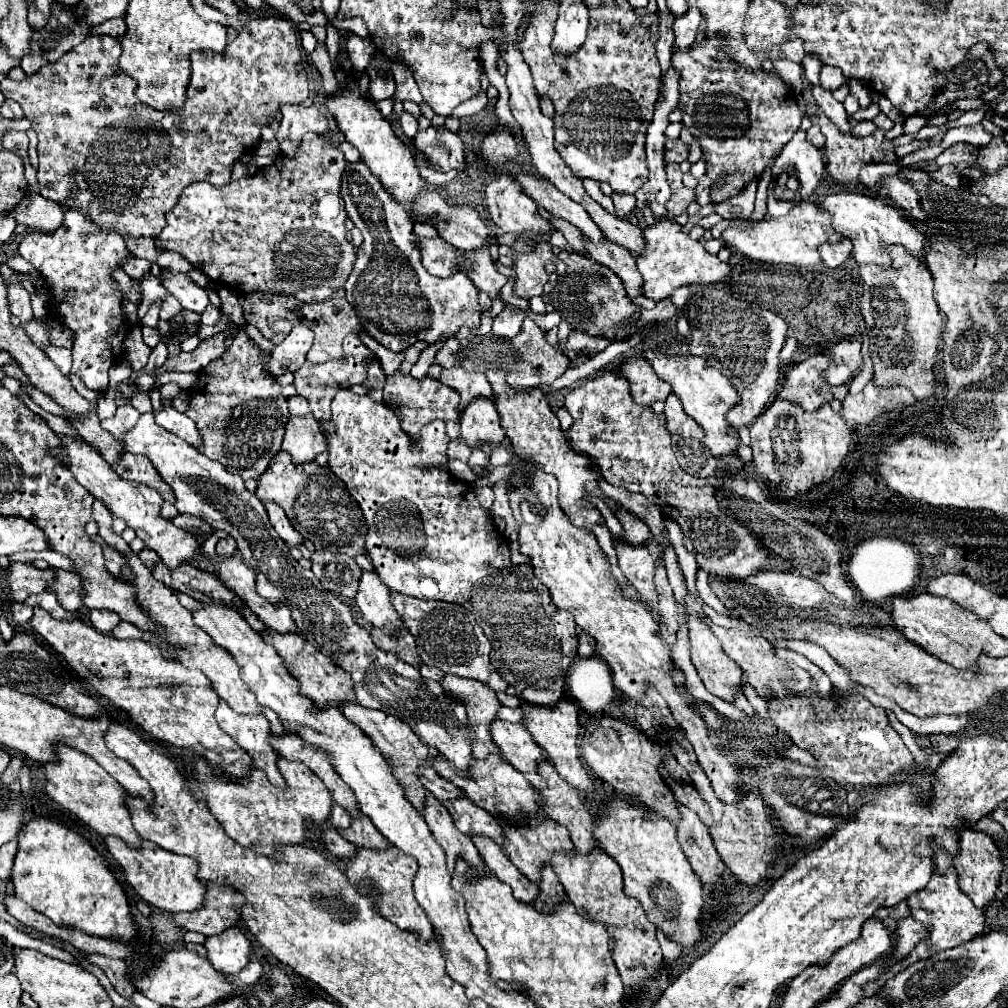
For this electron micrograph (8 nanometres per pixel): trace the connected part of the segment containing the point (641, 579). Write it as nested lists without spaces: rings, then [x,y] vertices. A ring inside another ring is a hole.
[[[655,540],[643,546],[617,544],[617,558],[621,572],[637,588],[639,596],[649,606],[655,606],[657,602],[657,594],[653,588],[653,568],[655,568],[655,558],[659,556],[663,556],[663,548]]]

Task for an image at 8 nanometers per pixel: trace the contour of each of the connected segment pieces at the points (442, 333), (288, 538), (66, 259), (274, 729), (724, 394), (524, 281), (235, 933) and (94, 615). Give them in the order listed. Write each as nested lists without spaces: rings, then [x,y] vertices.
[[[363,162],[351,164],[345,170],[341,198],[345,200],[347,216],[363,234],[363,244],[357,250],[357,260],[345,284],[345,298],[355,308],[369,336],[391,352],[403,352],[417,342],[435,344],[453,338],[461,326],[469,330],[479,328],[479,290],[459,270],[453,270],[445,280],[423,268],[411,216]]]
[[[265,502],[265,508],[267,508],[267,514],[269,514],[269,522],[275,528],[275,532],[279,534],[279,538],[285,540],[289,546],[299,546],[303,538],[301,538],[299,532],[295,532],[291,522],[287,520],[283,508],[275,502]]]
[[[79,210],[65,212],[63,224],[55,232],[29,232],[17,252],[31,262],[47,280],[51,290],[51,308],[55,316],[73,332],[73,368],[89,390],[103,392],[109,384],[107,370],[117,360],[117,348],[123,346],[123,338],[129,330],[129,322],[123,314],[123,294],[117,288],[111,272],[129,258],[123,238],[115,230],[103,230]]]
[[[266,707],[263,715],[271,723],[271,732],[274,735],[280,736],[280,735],[286,735],[286,734],[288,735],[292,733],[291,730],[283,726],[283,722],[281,722],[281,719],[279,718],[278,714],[273,710]]]
[[[645,350],[645,358],[653,364],[659,378],[671,384],[673,392],[683,402],[685,414],[691,416],[705,430],[703,444],[711,450],[711,454],[715,458],[737,454],[739,442],[737,442],[735,436],[729,436],[731,424],[727,422],[727,412],[739,402],[739,392],[733,388],[729,378],[723,376],[715,368],[707,368],[705,360],[695,358],[695,356],[669,356],[669,354]]]
[[[547,242],[537,246],[539,252],[529,251],[524,253],[514,252],[514,271],[517,274],[517,282],[513,288],[513,294],[525,300],[531,300],[533,296],[541,296],[543,294],[543,286],[547,284],[549,276],[545,271],[545,264],[553,258],[556,265],[556,272],[559,275],[564,275],[566,272],[566,265],[559,260],[553,252],[551,246]]]
[[[231,928],[219,936],[207,938],[205,948],[211,964],[221,974],[239,974],[253,954],[249,938],[239,928]]]
[[[91,610],[89,612],[89,622],[91,622],[91,626],[95,630],[107,634],[117,626],[119,616],[115,612],[111,612],[111,610]]]

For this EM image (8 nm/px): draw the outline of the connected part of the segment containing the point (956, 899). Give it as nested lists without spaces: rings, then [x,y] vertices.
[[[949,868],[947,874],[943,874],[943,876],[939,872],[935,872],[931,882],[927,884],[927,888],[915,892],[913,899],[908,900],[908,905],[911,916],[915,916],[925,926],[929,926],[929,936],[911,950],[911,954],[907,956],[907,964],[913,964],[913,962],[929,958],[931,954],[937,954],[941,950],[969,942],[969,940],[981,936],[985,930],[985,912],[975,908],[975,904],[959,890],[957,874],[953,868]]]

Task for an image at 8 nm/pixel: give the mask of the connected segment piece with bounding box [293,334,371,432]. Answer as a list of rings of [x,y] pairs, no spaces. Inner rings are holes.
[[[347,334],[345,340],[343,340],[343,352],[345,356],[339,358],[339,360],[331,360],[331,362],[323,362],[323,364],[303,364],[297,372],[295,372],[295,388],[297,388],[297,394],[301,394],[303,398],[309,400],[309,406],[315,414],[315,418],[319,422],[325,422],[323,428],[327,432],[335,432],[335,426],[333,424],[327,424],[331,420],[331,402],[335,398],[335,394],[339,390],[345,390],[345,388],[351,388],[355,384],[363,384],[365,378],[367,378],[367,364],[371,360],[371,352],[369,348],[355,336],[355,334]]]

